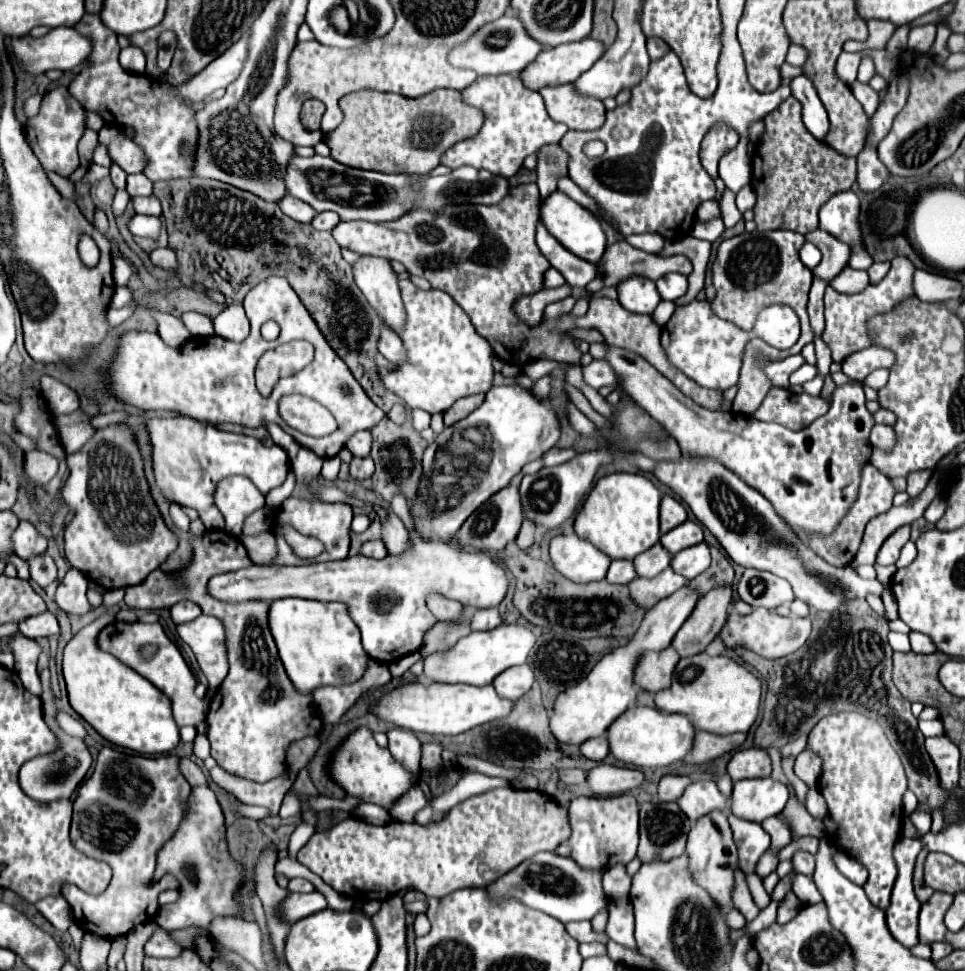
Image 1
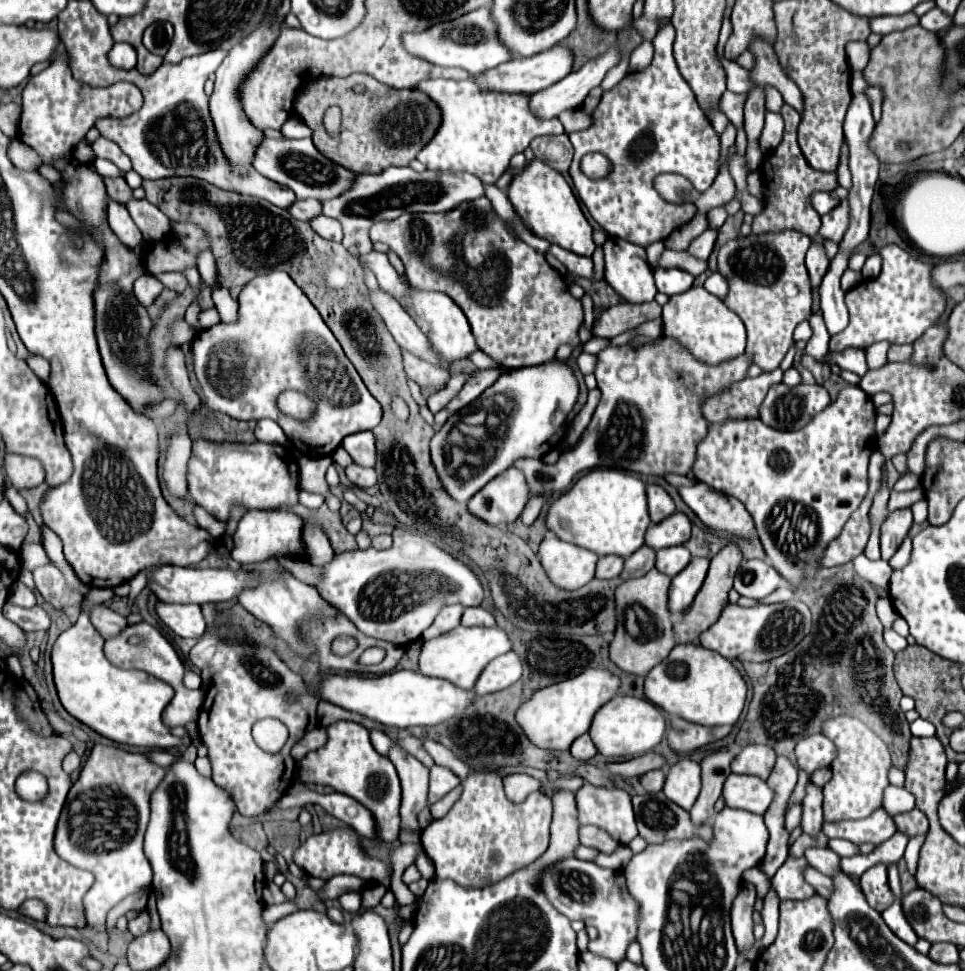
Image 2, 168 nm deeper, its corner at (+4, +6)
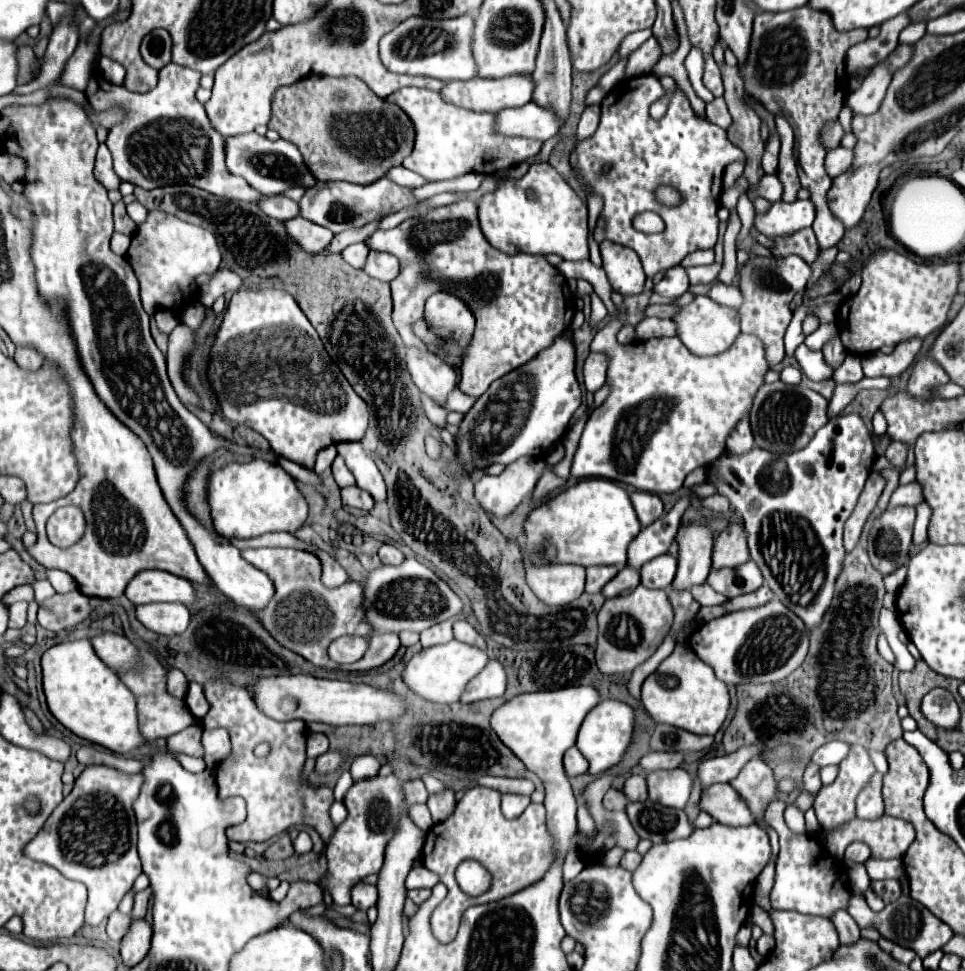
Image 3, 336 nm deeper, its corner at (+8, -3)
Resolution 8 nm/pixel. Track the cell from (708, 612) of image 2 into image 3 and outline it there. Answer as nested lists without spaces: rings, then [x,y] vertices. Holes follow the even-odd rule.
[[[728,523],[728,527],[718,535],[714,541],[712,551],[712,569],[724,567],[740,567],[748,561],[748,547],[746,547],[746,533],[740,525]]]

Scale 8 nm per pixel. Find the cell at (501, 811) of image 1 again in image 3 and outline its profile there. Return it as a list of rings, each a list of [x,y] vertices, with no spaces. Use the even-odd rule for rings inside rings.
[[[488,787],[468,789],[456,803],[454,813],[428,831],[422,849],[422,865],[436,873],[440,881],[448,887],[446,899],[434,909],[430,917],[434,937],[440,943],[450,943],[456,937],[460,917],[468,907],[490,903],[502,899],[504,895],[520,891],[520,887],[540,879],[540,875],[544,875],[544,871],[548,869],[548,863],[552,863],[552,841],[548,839],[546,809],[542,803],[530,803],[518,819],[506,819],[500,811],[498,791]],[[466,859],[478,861],[492,875],[490,889],[478,897],[464,893],[456,883],[456,867]]]

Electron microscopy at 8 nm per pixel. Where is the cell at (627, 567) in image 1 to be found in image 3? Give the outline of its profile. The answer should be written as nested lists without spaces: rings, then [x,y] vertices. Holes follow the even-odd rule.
[[[598,565],[598,567],[588,567],[586,569],[586,593],[596,593],[602,591],[602,587],[614,579],[618,573],[616,567],[610,565]]]

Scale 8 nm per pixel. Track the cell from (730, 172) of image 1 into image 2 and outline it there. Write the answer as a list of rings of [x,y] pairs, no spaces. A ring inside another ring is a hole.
[[[724,92],[720,96],[720,110],[728,116],[728,120],[740,128],[742,126],[742,106],[746,102],[746,94],[734,94],[734,92]]]

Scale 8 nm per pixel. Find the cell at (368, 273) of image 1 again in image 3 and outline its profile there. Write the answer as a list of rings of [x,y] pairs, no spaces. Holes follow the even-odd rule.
[[[406,347],[406,367],[414,385],[428,397],[436,399],[440,405],[444,405],[448,393],[456,387],[456,373],[434,353]]]

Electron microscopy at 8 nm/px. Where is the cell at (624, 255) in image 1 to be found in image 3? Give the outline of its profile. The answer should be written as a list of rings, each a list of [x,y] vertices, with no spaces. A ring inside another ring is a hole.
[[[712,263],[712,265],[706,265],[706,267],[688,267],[686,269],[692,285],[698,285],[698,283],[714,283],[716,277],[718,277],[718,271],[720,271],[720,265],[718,263]]]

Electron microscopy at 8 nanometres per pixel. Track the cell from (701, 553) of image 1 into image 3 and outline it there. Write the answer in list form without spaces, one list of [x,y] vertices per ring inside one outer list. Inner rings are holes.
[[[662,555],[656,557],[652,561],[648,561],[642,569],[640,569],[640,577],[646,587],[656,587],[656,589],[666,589],[672,585],[674,575],[676,575],[676,567],[678,567],[678,559],[674,559],[672,555]]]

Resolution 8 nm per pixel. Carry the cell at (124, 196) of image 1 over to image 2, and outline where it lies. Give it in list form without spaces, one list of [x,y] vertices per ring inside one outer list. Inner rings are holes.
[[[114,200],[108,202],[108,222],[114,234],[120,238],[120,242],[126,244],[128,248],[136,248],[138,244],[142,244],[142,234],[134,220],[130,218],[124,204],[118,204]]]

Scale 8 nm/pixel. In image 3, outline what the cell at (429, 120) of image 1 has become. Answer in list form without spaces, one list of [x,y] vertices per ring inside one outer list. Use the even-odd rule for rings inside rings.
[[[312,75],[294,85],[280,87],[274,95],[272,119],[268,123],[268,129],[278,131],[282,139],[296,143],[300,147],[300,153],[304,155],[304,161],[308,159],[308,167],[316,175],[316,179],[350,181],[350,183],[360,183],[360,185],[368,185],[384,177],[392,167],[402,165],[402,161],[412,153],[414,139],[416,139],[416,129],[410,117],[398,105],[376,97],[364,81],[352,75],[350,77]],[[336,91],[344,91],[346,99],[336,101],[334,99]]]

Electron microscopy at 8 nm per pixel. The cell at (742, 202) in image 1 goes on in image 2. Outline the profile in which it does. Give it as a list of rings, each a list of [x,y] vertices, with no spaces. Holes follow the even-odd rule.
[[[744,192],[744,194],[736,194],[736,198],[742,202],[742,210],[752,214],[752,216],[758,216],[762,212],[762,202],[758,198],[754,198],[752,194]]]

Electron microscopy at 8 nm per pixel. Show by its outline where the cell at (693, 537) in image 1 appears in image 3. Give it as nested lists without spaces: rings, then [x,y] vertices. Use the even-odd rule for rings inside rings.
[[[682,497],[670,513],[664,513],[656,523],[648,525],[628,547],[628,565],[640,569],[650,559],[668,553],[672,541],[678,535],[682,515],[688,507],[688,497]]]

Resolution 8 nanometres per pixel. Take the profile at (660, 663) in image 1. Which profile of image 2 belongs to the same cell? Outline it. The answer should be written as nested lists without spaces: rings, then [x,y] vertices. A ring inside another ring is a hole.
[[[656,568],[648,574],[632,580],[624,580],[616,588],[616,632],[610,642],[610,660],[628,674],[646,676],[656,664],[660,664],[674,648],[672,614],[668,610],[668,586],[670,578]],[[640,606],[646,612],[640,612]]]

